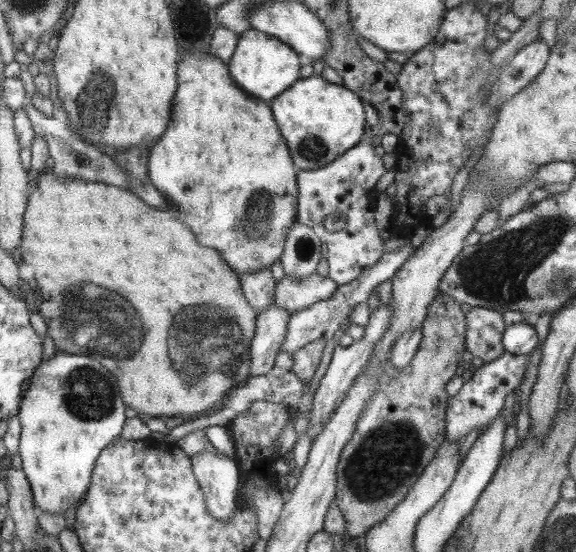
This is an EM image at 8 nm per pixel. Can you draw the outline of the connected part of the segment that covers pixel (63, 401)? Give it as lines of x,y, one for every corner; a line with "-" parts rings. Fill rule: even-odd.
56,351
53,358
41,363
31,379
31,385
20,406
21,439
18,452
23,460
23,471
32,486
38,510
65,514
78,508
92,486
94,470
101,453
117,440
127,423
127,405
118,378
97,361
85,354

